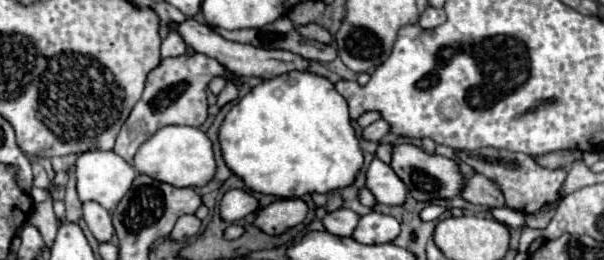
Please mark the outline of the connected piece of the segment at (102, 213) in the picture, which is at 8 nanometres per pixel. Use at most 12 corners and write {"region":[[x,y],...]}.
{"region":[[84,204],[84,220],[98,242],[112,240],[110,212]]}

